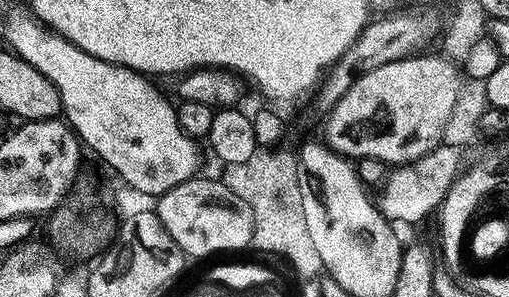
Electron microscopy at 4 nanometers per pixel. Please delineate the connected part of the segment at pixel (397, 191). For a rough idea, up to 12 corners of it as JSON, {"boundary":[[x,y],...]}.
{"boundary":[[438,145],[392,168],[381,214],[421,223],[449,195],[461,163]]}

